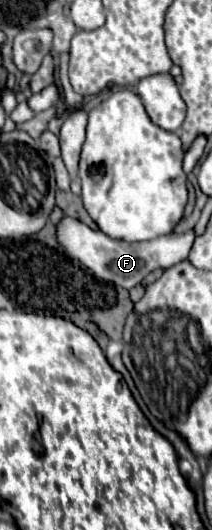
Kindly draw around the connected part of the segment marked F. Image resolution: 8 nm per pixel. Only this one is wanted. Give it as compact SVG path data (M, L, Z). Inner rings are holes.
M63 215L61 221L55 225L55 237L61 243L61 247L65 249L65 253L69 257L77 259L87 269L91 269L97 279L107 281L107 283L115 283L115 285L125 287L125 289L131 289L137 283L141 283L141 279L147 273L151 273L153 269L159 269L159 267L169 269L175 263L187 259L187 255L191 251L191 243L193 243L191 231L181 233L181 235L163 235L163 237L157 237L151 241L139 241L139 243L115 241L115 239L107 237L105 233L91 229L83 221L73 219L69 215Z

